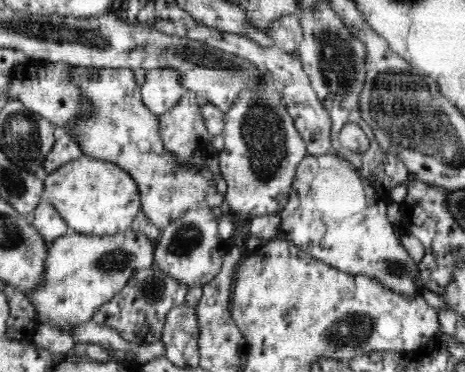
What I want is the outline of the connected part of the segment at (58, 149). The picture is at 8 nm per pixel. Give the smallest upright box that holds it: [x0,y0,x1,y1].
[42,126,83,175]

